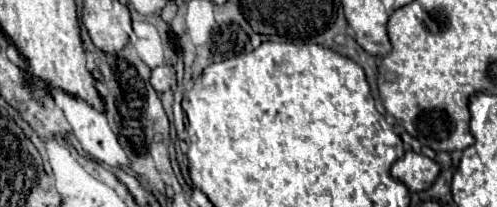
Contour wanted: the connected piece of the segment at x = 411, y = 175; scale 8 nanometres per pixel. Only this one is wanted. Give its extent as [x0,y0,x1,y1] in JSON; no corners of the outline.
[391,151,439,191]

